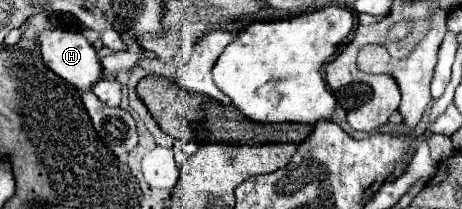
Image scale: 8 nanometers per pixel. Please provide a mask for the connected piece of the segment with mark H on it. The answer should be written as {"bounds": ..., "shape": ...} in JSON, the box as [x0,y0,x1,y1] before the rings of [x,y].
{"bounds":[40,29,102,89],"shape":[[[52,29],[44,31],[40,35],[40,53],[48,69],[52,69],[56,75],[64,77],[64,81],[72,83],[78,89],[92,89],[100,79],[102,79],[102,63],[100,57],[96,55],[94,47],[78,33],[62,31],[62,29]]]}

